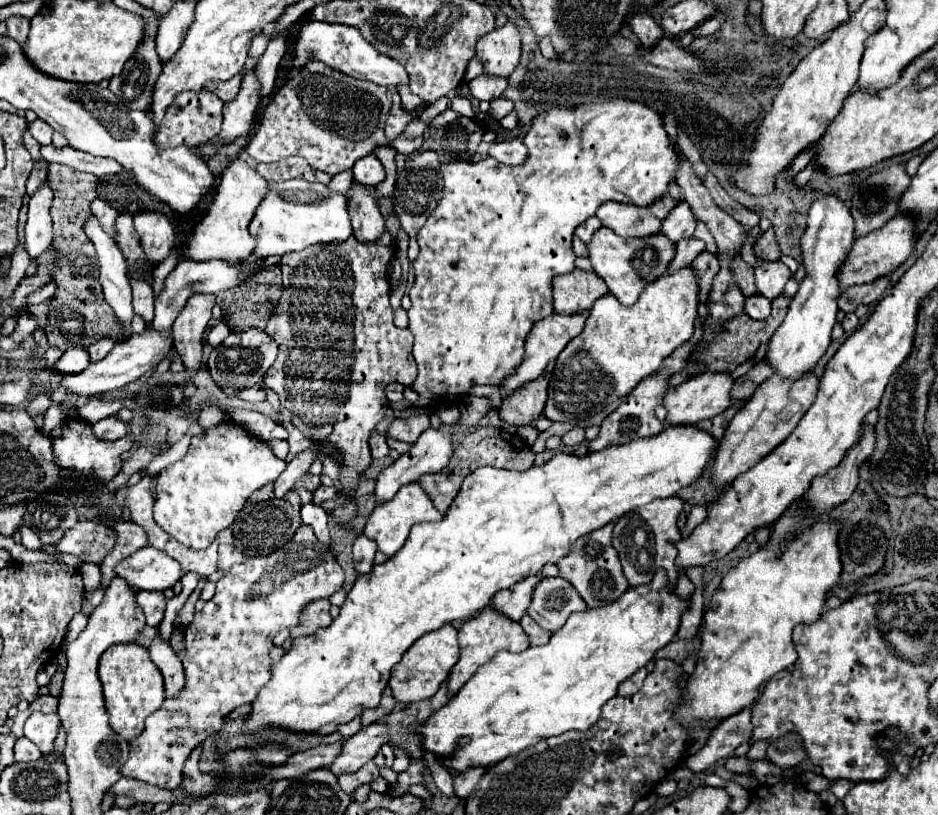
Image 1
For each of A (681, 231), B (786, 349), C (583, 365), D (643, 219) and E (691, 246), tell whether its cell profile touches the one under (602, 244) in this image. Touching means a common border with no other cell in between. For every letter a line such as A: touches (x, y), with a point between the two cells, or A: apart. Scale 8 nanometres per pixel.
A: touches (667, 238)
B: apart
C: touches (638, 297)
D: touches (628, 237)
E: touches (672, 259)

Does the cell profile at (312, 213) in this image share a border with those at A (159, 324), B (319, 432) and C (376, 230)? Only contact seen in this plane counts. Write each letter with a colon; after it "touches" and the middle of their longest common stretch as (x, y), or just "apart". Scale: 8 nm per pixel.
A: touches (256, 256)
B: touches (317, 244)
C: touches (349, 214)

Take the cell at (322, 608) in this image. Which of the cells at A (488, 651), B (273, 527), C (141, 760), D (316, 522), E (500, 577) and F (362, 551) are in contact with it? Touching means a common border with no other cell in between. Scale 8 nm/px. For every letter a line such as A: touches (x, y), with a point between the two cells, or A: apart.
A: apart
B: apart
C: touches (304, 607)
D: apart
E: touches (313, 632)
F: apart

